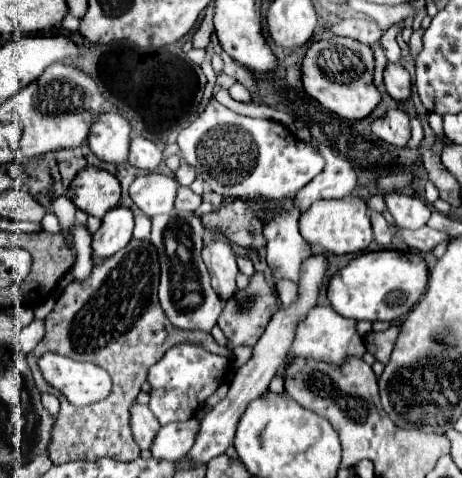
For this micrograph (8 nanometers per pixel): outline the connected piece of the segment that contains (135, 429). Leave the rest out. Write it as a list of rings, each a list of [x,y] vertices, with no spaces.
[[[134,405],[130,411],[130,427],[138,447],[148,449],[148,445],[152,445],[152,437],[156,435],[156,429],[160,429],[160,423],[156,421],[148,405]]]

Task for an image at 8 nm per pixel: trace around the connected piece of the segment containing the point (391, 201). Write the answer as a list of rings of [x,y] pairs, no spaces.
[[[386,193],[384,195],[384,203],[386,209],[390,211],[390,215],[394,217],[396,225],[404,227],[404,229],[420,229],[426,225],[432,209],[426,201],[418,199],[418,197],[410,197],[404,193]]]

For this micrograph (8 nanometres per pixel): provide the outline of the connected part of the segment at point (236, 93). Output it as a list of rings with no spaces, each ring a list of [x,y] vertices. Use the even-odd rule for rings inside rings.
[[[234,83],[230,87],[230,97],[236,99],[236,101],[242,101],[242,103],[250,103],[252,101],[252,93],[242,83]]]

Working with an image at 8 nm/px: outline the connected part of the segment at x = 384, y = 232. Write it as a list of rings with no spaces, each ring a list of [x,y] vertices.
[[[370,211],[370,221],[372,221],[372,231],[376,237],[376,243],[382,247],[388,247],[392,243],[392,231],[390,231],[384,215],[378,211]]]

